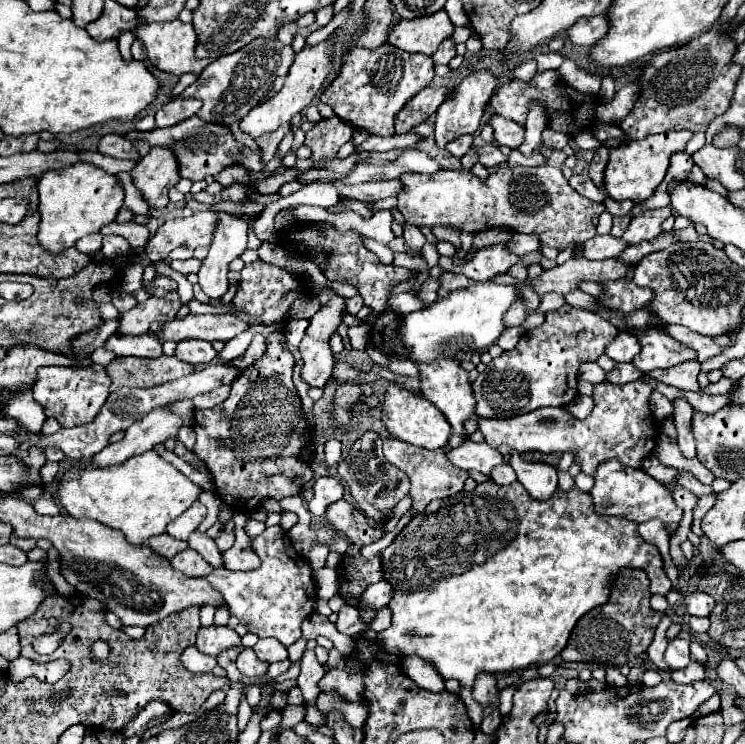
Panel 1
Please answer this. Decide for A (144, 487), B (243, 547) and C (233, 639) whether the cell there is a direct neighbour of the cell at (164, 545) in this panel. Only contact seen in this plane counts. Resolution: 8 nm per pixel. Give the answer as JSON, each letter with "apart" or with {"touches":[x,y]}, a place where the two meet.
{"A":{"touches":[155,535]},"B":"apart","C":"apart"}

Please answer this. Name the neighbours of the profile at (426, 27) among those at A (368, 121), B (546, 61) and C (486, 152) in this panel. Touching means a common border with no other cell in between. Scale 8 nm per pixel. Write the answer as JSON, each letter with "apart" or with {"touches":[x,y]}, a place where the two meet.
{"A":{"touches":[408,51]},"B":"apart","C":"apart"}

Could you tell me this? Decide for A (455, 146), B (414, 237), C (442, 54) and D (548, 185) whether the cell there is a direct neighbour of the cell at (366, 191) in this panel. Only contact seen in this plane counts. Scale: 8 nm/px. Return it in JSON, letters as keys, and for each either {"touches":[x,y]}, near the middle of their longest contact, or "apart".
{"A":"apart","B":"apart","C":"apart","D":{"touches":[401,188]}}

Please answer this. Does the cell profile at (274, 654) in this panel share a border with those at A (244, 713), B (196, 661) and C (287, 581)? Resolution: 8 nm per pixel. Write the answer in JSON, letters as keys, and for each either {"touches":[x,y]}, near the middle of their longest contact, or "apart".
{"A":"apart","B":"apart","C":{"touches":[275,639]}}

